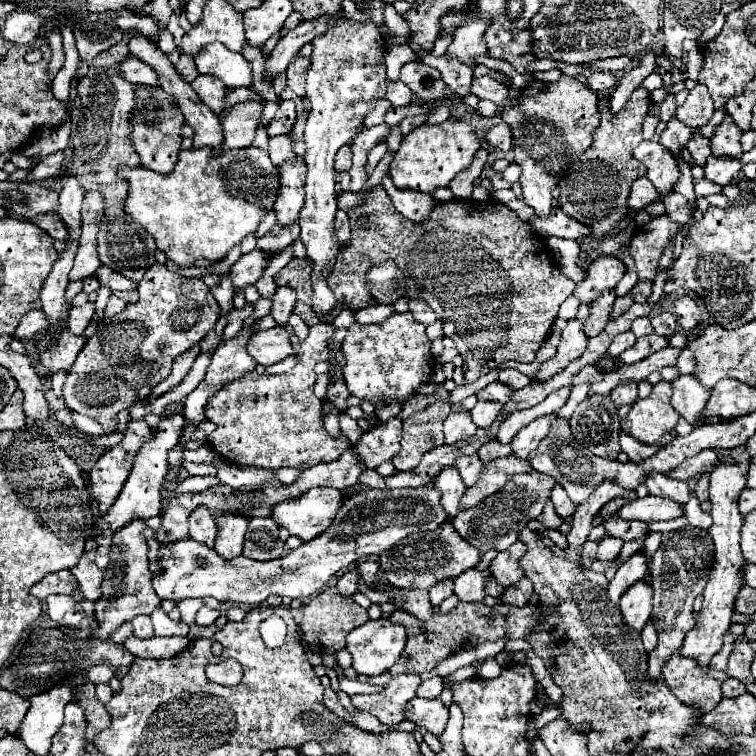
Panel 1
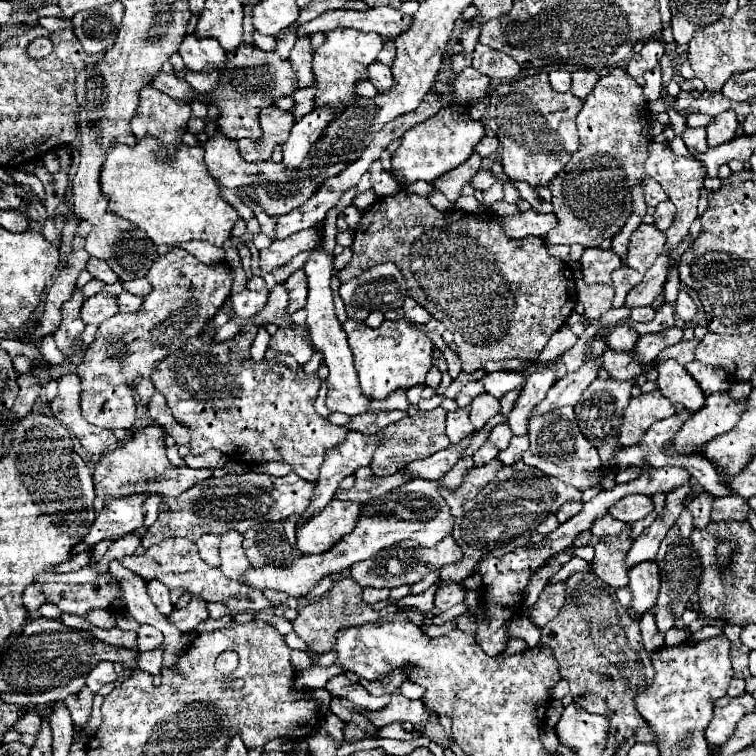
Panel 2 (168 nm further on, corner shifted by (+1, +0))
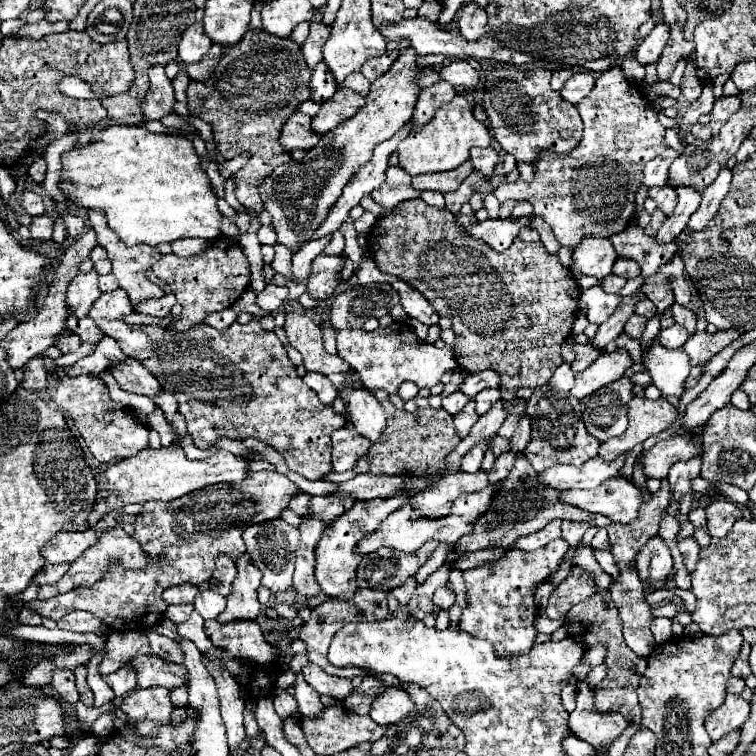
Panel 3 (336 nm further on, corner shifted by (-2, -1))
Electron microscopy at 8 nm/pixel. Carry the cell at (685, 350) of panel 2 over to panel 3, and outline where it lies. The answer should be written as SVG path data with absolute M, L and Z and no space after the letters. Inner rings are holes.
M735 328L719 330L715 334L701 330L685 342L683 350L689 354L691 366L701 366L707 360L711 360L715 354L719 354L725 346L729 346L733 340L737 340L739 336L741 336L741 332L737 332Z

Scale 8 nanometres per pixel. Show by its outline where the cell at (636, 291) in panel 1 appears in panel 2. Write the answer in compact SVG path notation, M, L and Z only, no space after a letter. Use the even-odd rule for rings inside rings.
M622 265L612 273L612 283L615 289L614 299L612 299L612 307L622 307L626 301L626 295L630 293L635 285L643 280L643 275L638 271Z

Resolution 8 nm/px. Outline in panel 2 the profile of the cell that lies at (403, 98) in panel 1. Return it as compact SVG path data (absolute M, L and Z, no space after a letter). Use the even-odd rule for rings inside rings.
M372 63L368 67L368 79L372 81L372 85L378 89L378 93L388 91L390 87L394 87L394 77L390 67L382 65L382 63Z

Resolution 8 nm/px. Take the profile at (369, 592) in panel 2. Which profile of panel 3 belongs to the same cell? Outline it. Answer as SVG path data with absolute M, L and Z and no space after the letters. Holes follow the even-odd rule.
M413 576L413 578L409 578L403 586L389 590L389 594L393 594L401 604L407 604L407 602L411 600L411 596L413 596L415 588L417 588L417 580L415 580L415 576Z

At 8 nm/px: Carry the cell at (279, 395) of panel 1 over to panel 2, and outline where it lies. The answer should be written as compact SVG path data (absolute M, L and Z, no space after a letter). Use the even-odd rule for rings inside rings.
M246 323L236 339L224 343L202 343L200 337L194 337L186 343L184 351L168 355L154 371L152 383L156 391L166 397L176 421L192 429L190 453L202 455L208 449L218 449L236 463L260 465L266 461L284 461L292 465L292 471L302 479L316 481L324 455L330 447L336 447L346 439L348 429L336 427L330 421L314 413L314 399L320 389L316 373L304 373L302 367L292 371L282 363L254 363L250 359L250 345L256 337L256 327Z

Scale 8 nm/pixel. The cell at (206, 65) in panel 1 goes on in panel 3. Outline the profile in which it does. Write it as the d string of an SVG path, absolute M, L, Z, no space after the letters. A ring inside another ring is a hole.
M195 22L195 24L191 24L183 32L183 36L179 40L179 46L177 46L179 60L183 64L195 64L195 62L199 62L207 54L207 50L211 48L211 44L213 42L203 32L203 22Z

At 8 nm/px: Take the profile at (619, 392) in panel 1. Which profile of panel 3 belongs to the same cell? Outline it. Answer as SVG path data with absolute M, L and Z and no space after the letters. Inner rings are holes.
M621 334L615 342L617 342L617 346L623 346L623 348L629 352L629 356L631 356L637 364L641 362L641 344L639 344L639 340L633 340L631 336Z

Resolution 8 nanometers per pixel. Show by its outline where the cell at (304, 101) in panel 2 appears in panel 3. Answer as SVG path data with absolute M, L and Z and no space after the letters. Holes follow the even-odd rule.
M323 62L317 64L317 68L313 70L313 78L311 78L311 100L315 102L325 102L333 96L333 92L337 90L337 84L333 84L333 76L329 76L329 68L325 68Z

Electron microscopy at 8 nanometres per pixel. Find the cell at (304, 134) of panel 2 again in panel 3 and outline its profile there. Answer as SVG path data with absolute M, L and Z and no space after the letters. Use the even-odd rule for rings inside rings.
M339 88L333 94L333 98L321 104L319 114L313 118L313 132L325 134L333 130L337 124L353 118L353 114L357 114L357 110L361 110L363 106L365 106L363 96L349 88Z

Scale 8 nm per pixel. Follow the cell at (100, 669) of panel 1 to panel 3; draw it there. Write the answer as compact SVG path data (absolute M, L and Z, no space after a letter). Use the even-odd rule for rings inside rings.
M123 666L117 672L105 674L103 680L111 686L111 690L115 692L117 698L125 698L129 692L133 692L137 688L137 670L131 666Z

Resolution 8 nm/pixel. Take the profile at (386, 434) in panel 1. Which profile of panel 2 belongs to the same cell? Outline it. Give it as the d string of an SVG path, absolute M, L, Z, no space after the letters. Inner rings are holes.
M348 431L346 439L338 447L330 449L326 453L326 459L320 467L320 479L316 483L312 503L304 511L304 517L312 517L322 507L326 507L326 503L334 497L334 493L344 477L356 473L356 469L360 469L360 467L370 465L370 459L372 459L378 443L380 443L380 433L362 435L356 431Z

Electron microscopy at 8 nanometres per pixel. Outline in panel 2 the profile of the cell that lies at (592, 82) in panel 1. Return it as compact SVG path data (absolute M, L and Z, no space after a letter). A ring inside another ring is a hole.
M574 71L572 73L572 93L584 99L594 89L594 83L598 83L598 79L600 75L596 71Z

